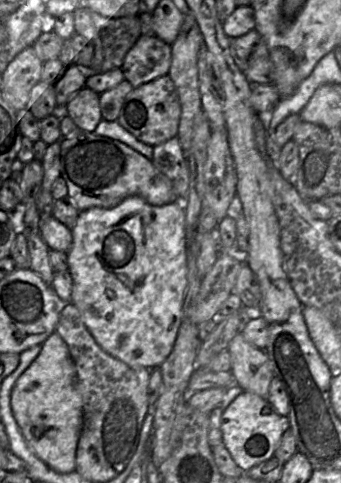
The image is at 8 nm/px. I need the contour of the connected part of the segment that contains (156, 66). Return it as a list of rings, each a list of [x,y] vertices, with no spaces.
[[[141,35],[128,51],[121,67],[124,77],[136,88],[168,75],[171,45],[155,35]]]

